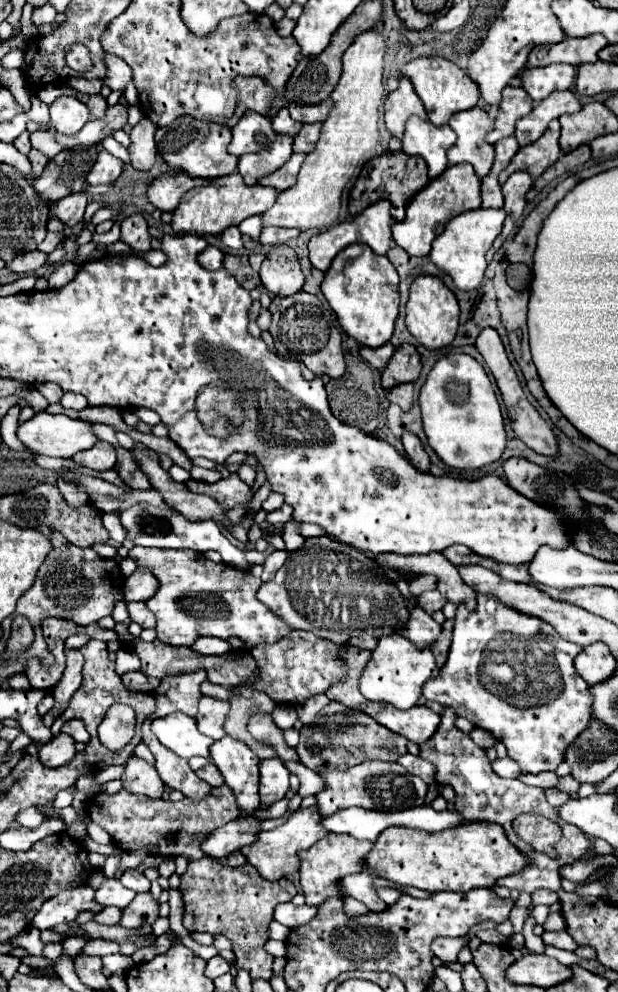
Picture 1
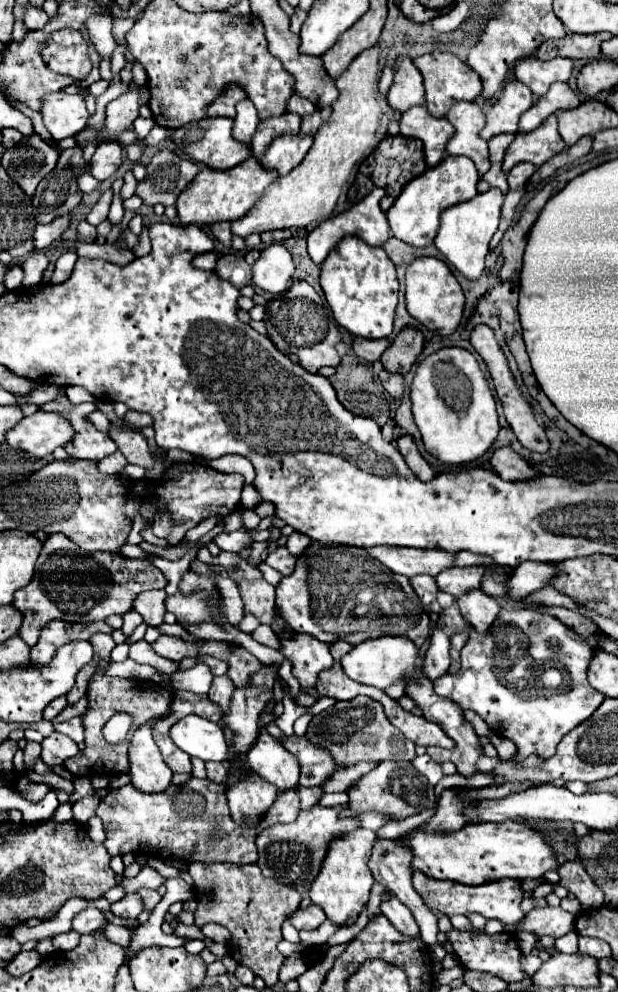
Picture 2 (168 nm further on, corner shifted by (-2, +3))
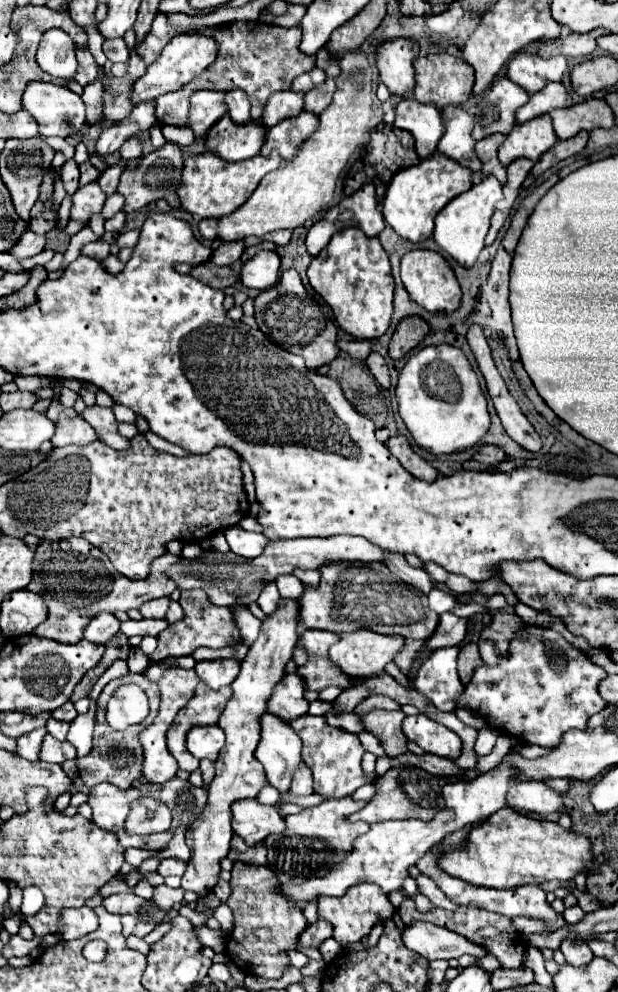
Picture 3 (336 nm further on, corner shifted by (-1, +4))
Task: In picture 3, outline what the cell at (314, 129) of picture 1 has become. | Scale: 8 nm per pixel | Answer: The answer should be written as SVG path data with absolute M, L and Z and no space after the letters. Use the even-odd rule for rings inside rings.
M326 80L318 90L310 90L310 94L304 96L304 110L312 114L322 114L324 108L330 106L334 94L334 80Z

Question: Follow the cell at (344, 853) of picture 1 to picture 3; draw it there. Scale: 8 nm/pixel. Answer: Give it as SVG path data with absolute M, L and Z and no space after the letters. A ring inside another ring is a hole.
M370 882L350 886L350 890L342 898L330 898L330 896L318 898L318 916L326 918L334 926L332 936L342 944L342 948L346 948L348 942L358 942L362 936L370 934L376 922L384 922L386 918L392 918L392 914L394 906L390 904L388 896Z

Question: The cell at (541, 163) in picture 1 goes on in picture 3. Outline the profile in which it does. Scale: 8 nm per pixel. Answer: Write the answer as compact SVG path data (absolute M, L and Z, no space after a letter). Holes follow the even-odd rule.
M542 114L530 122L514 126L498 150L498 160L504 166L516 158L530 158L536 162L556 142L558 136L552 130L552 118L548 114Z

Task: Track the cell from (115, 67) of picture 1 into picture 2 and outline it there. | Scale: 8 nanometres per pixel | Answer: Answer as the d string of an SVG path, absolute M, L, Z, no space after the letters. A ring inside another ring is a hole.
M91 15L91 19L87 19L89 39L101 57L113 55L113 51L117 47L113 41L113 35L111 35L111 23L113 23L113 19L109 15Z

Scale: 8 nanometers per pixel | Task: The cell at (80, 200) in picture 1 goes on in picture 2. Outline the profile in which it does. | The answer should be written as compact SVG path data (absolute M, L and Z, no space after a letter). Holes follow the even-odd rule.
M63 215L47 225L37 225L33 235L33 251L45 251L53 241L61 237L61 233L69 227L69 215Z

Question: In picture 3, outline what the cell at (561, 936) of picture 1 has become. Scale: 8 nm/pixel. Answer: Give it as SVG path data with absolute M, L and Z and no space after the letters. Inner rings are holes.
M562 940L562 946L560 946L560 950L562 950L562 954L566 956L566 962L570 962L570 964L574 964L574 966L586 966L592 958L594 958L594 954L590 952L590 948L586 946L586 944L576 944L576 942L572 942L572 940Z

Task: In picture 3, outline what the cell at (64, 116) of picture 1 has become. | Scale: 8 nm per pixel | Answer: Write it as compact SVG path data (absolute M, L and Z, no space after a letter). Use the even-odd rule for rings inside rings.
M30 82L28 88L24 90L22 104L24 104L24 110L36 118L42 136L66 138L66 136L78 134L86 122L86 106L84 106L82 98L66 86L46 84L46 82Z

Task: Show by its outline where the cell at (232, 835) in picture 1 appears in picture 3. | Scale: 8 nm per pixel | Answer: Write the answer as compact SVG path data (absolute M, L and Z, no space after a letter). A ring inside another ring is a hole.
M302 764L300 770L296 770L294 774L294 780L292 780L292 786L286 794L282 794L282 804L286 804L290 798L296 798L296 796L310 796L312 794L312 774L310 770Z

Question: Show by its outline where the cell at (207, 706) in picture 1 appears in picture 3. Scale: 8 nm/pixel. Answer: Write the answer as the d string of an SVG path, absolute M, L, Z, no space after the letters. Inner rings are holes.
M212 660L212 662L198 662L196 672L198 676L212 688L220 690L222 686L228 686L238 676L240 662L238 660Z

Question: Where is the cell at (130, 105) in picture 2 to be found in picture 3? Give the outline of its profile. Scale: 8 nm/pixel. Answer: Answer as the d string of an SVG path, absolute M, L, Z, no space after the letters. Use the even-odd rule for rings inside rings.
M184 34L184 36L172 38L168 42L168 46L162 50L158 62L154 62L152 66L148 66L146 74L132 84L132 92L130 92L132 104L136 106L140 102L154 100L154 98L166 94L166 92L182 88L184 84L188 84L192 78L196 78L198 74L202 74L214 62L216 52L218 52L218 46L216 46L214 38L206 38L206 36L198 36L198 34L192 34L192 36Z

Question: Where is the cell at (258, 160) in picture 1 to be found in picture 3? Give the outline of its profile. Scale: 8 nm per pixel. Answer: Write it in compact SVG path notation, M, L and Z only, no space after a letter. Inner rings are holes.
M290 90L278 92L268 100L268 104L264 108L262 126L272 128L278 122L282 122L284 118L294 118L300 112L302 112L302 94L294 94Z

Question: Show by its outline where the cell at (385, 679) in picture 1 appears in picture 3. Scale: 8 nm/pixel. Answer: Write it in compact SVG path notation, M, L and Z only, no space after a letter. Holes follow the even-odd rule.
M356 630L350 634L342 634L340 642L330 648L330 660L340 666L342 672L350 674L352 678L372 678L384 672L386 664L394 660L394 656L404 648L402 636L382 636L372 630Z

